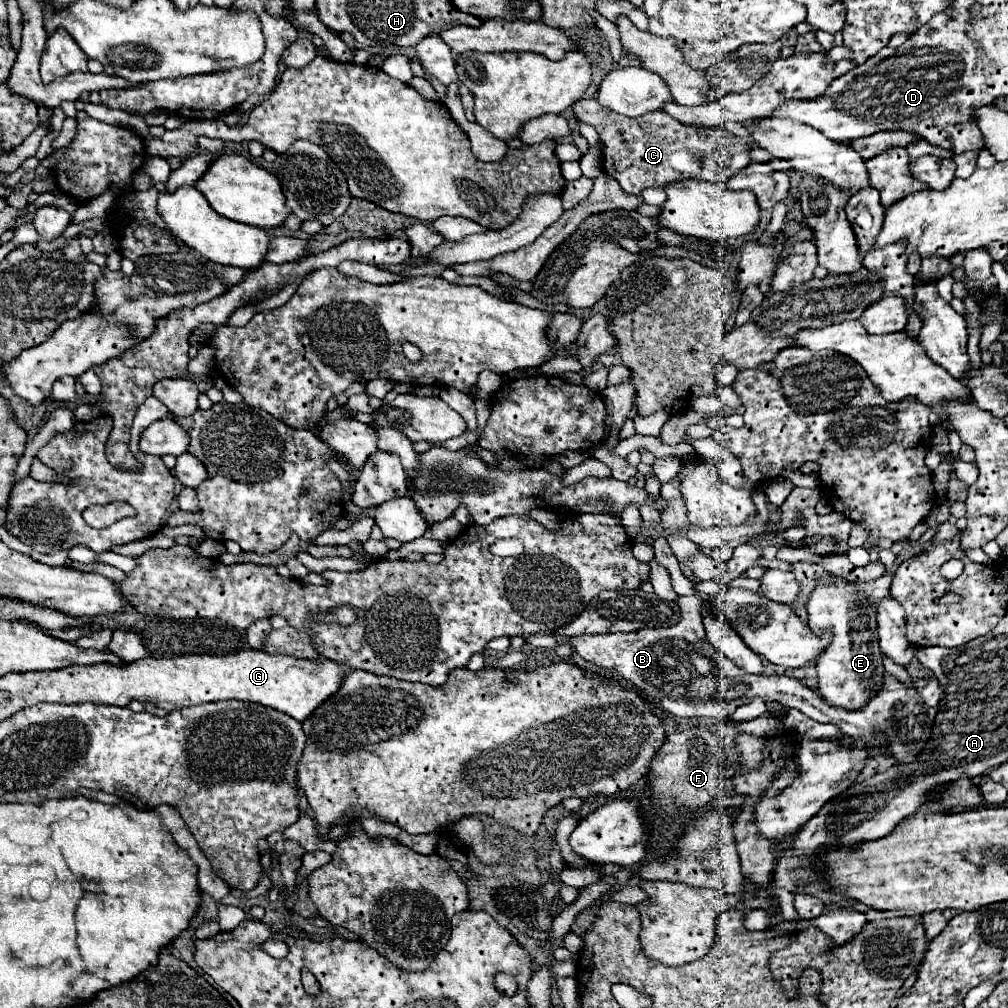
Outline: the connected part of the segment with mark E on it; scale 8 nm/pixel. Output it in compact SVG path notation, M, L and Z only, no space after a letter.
M836 578L836 580L820 580L816 584L816 588L812 590L808 602L806 602L806 610L808 610L808 624L814 632L824 632L824 628L832 628L834 638L832 644L828 648L828 652L824 652L824 656L820 656L818 666L818 690L822 694L822 698L832 704L832 706L840 706L846 710L858 710L862 708L872 696L876 696L882 688L882 678L884 678L884 666L882 666L882 652L878 646L878 636L876 636L876 610L874 610L874 602L864 596L852 582L844 580L844 578Z

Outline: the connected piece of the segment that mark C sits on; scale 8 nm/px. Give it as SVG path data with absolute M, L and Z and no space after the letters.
M580 98L574 106L574 116L580 122L586 122L596 128L604 148L602 148L602 170L618 180L624 192L640 194L644 188L698 178L706 182L726 184L734 174L752 164L748 152L752 148L750 140L736 138L718 128L698 128L682 124L668 116L666 112L649 112L637 118L628 118L606 110L598 104L596 98Z

